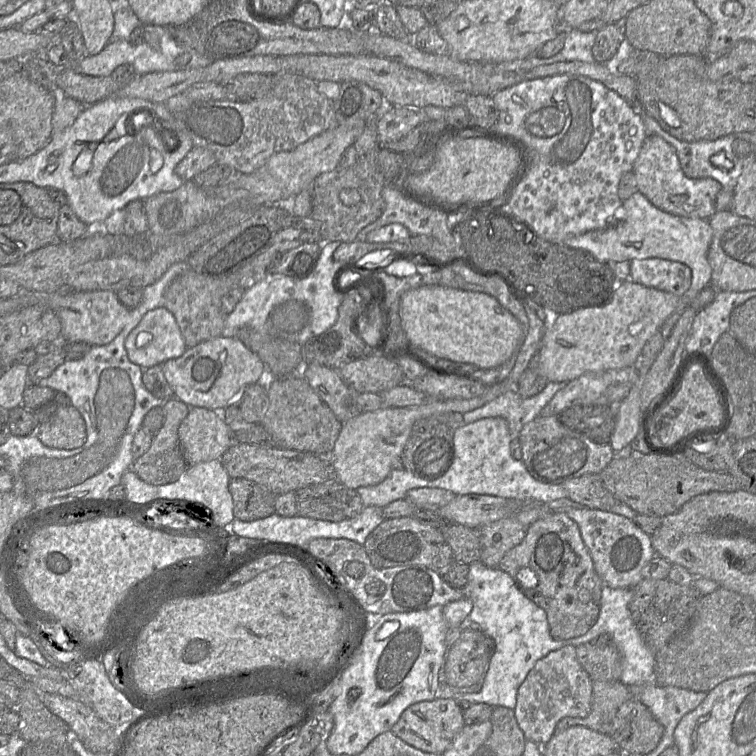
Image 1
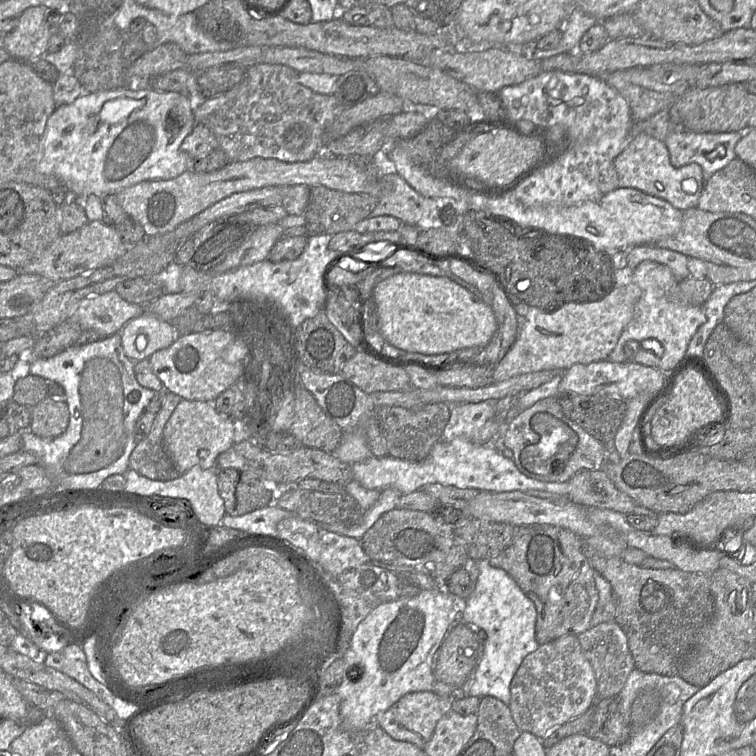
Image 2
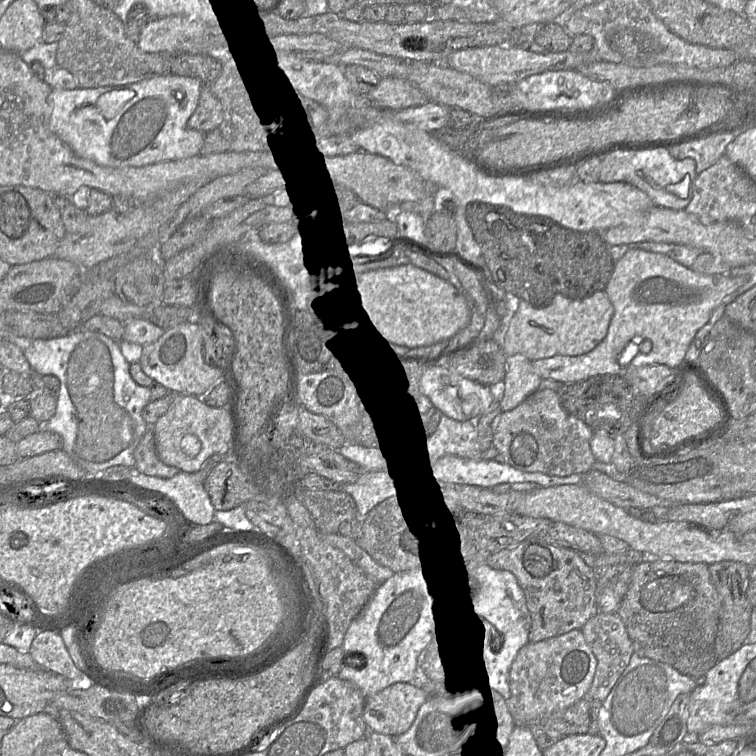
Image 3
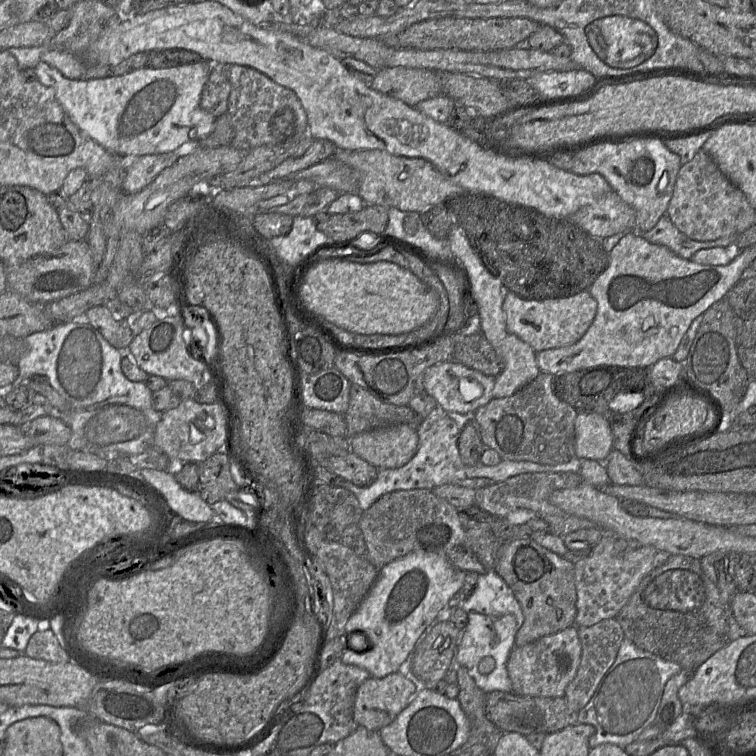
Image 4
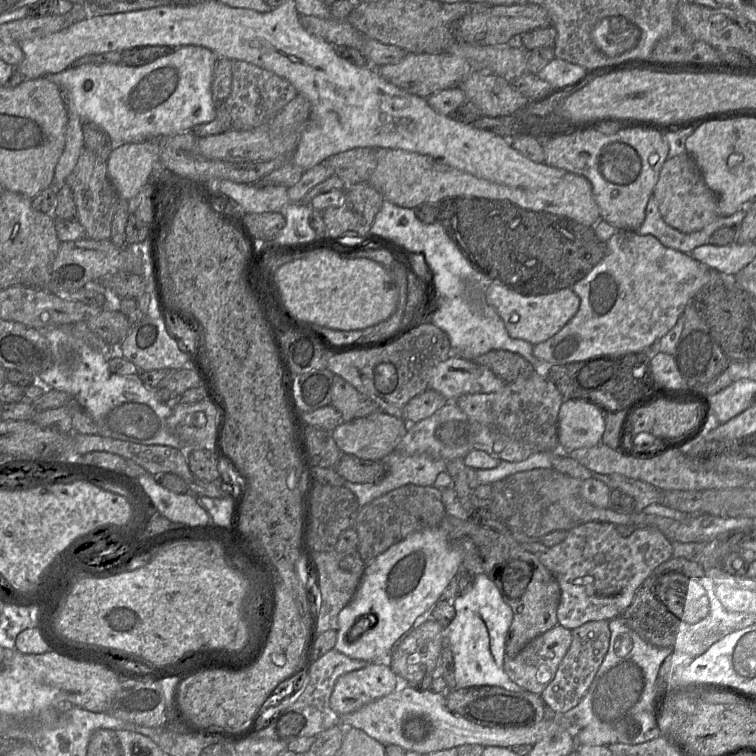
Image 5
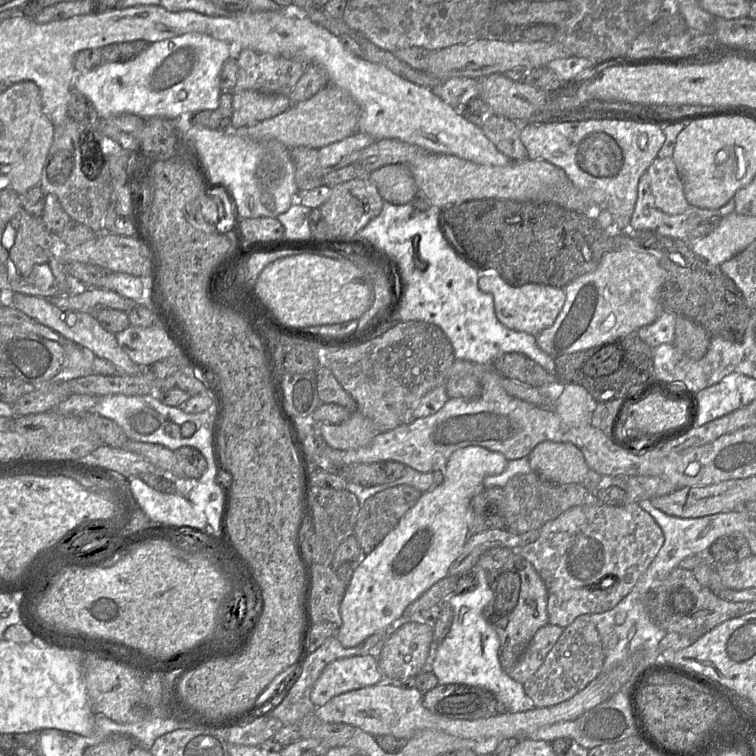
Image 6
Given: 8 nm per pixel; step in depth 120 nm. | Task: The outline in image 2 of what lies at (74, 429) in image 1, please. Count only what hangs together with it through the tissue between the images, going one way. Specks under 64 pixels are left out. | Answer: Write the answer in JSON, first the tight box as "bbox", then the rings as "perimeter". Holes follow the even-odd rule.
{"bbox":[29,396,69,439],"perimeter":[[[47,396],[30,409],[29,430],[37,436],[54,439],[66,431],[69,425],[69,408],[65,400]]]}

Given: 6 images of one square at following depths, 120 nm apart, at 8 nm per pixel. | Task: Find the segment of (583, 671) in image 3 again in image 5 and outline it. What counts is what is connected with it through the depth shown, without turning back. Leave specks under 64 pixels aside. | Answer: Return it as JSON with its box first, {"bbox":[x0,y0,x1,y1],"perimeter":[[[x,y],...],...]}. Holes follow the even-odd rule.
{"bbox":[504,624,571,695],"perimeter":[[[558,624],[529,642],[516,656],[506,658],[504,671],[523,690],[540,695],[553,680],[571,643],[571,630]]]}

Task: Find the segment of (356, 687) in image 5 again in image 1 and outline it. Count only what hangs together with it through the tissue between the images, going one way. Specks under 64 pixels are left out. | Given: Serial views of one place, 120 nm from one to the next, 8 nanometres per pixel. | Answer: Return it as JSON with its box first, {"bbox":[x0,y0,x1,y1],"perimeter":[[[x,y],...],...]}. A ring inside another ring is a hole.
{"bbox":[391,699,464,754],"perimeter":[[[453,699],[421,701],[407,707],[391,732],[407,744],[427,753],[443,754],[464,727],[463,710]]]}

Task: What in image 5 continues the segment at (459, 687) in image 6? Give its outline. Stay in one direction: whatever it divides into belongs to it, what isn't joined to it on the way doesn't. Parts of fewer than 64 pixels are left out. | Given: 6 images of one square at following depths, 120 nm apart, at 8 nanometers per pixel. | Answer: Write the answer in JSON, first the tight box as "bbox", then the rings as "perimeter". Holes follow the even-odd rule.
{"bbox":[446,686,545,728],"perimeter":[[[473,686],[448,690],[446,706],[455,716],[480,726],[494,728],[531,727],[545,718],[545,704],[540,695],[528,691],[513,692],[498,686]]]}

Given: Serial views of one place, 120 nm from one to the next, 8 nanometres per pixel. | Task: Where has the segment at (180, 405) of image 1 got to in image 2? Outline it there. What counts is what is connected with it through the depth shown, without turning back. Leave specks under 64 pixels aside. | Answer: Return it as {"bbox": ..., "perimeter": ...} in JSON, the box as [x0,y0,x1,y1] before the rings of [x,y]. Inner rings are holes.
{"bbox":[129,392,182,481],"perimeter":[[[166,392],[162,407],[156,415],[148,436],[138,442],[129,458],[129,468],[152,480],[167,481],[178,478],[179,473],[163,446],[163,430],[182,398]]]}

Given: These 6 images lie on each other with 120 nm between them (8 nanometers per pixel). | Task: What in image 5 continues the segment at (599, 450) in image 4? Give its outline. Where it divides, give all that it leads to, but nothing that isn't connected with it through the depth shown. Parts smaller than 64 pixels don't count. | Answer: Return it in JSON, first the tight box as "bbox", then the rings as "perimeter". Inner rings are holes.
{"bbox":[558,399,605,451],"perimeter":[[[565,399],[558,415],[558,440],[561,451],[592,447],[602,442],[605,414],[594,403]]]}

